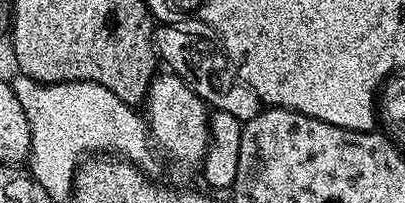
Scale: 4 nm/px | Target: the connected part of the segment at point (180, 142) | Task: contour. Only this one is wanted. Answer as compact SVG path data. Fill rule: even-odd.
M163 70L151 79L146 108L145 119L149 125L150 139L156 145L159 143L181 167L202 165L209 139L209 108L203 99L180 76L170 70Z

